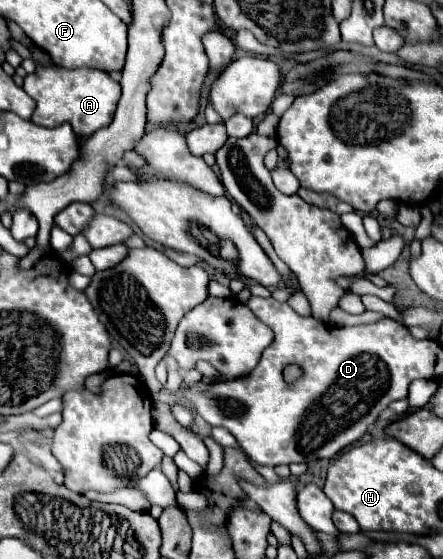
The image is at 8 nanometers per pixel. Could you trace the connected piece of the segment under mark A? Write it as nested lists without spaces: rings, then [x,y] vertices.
[[[35,63],[35,73],[25,77],[23,89],[37,103],[37,109],[31,117],[33,123],[43,127],[57,127],[67,121],[73,125],[73,131],[79,137],[91,137],[97,129],[107,127],[113,119],[119,99],[119,83],[109,73],[87,67],[63,69],[57,65]]]

